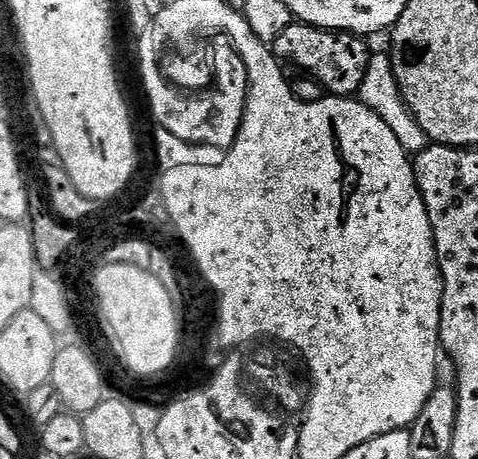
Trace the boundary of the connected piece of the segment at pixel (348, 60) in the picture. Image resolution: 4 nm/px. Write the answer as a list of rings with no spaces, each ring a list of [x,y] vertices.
[[[295,21],[271,45],[271,50],[282,64],[290,63],[301,71],[306,71],[313,79],[318,79],[333,97],[353,97],[363,85],[363,76],[367,73],[367,65],[371,48],[360,35],[352,35],[350,31],[324,31],[321,27],[313,27],[310,23]]]

